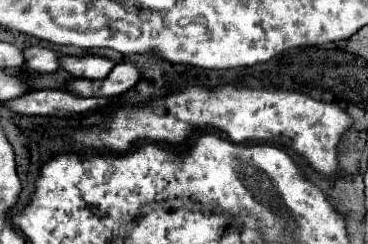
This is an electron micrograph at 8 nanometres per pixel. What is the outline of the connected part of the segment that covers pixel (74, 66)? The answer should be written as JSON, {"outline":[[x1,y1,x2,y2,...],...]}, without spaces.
{"outline":[[85,55,85,57,61,57,63,69,67,69,73,77,83,79,103,79,115,67,115,63,107,57]]}

